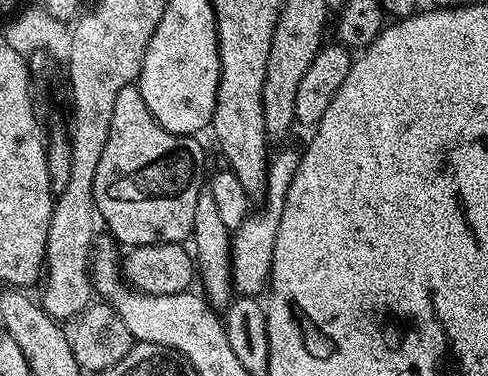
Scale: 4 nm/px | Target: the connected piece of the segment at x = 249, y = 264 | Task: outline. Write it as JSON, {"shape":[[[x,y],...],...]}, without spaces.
{"shape":[[[282,150],[271,157],[267,172],[267,188],[262,201],[264,206],[249,213],[243,224],[234,232],[232,240],[232,285],[241,297],[259,297],[269,285],[273,266],[274,244],[277,242],[278,224],[285,208],[285,198],[300,163],[297,151]]]}

